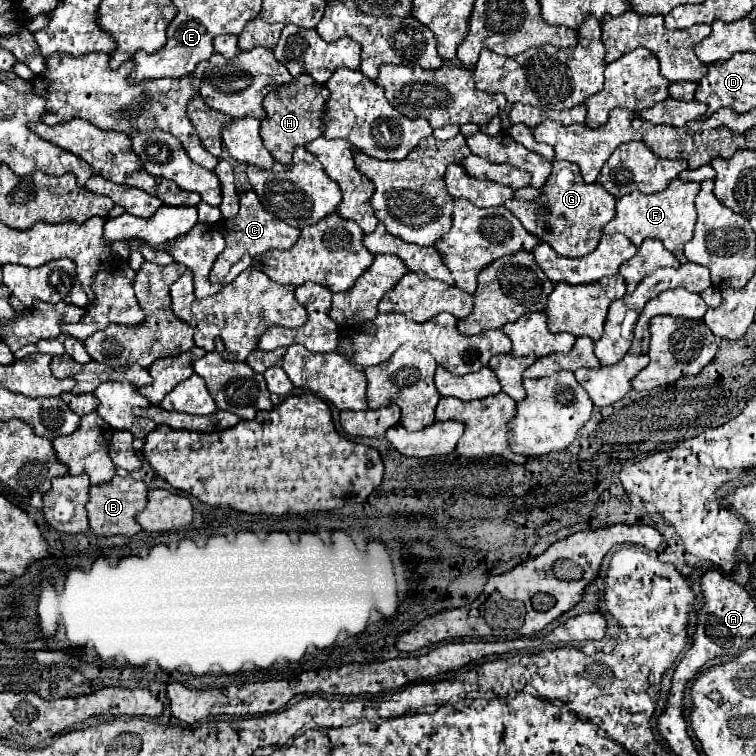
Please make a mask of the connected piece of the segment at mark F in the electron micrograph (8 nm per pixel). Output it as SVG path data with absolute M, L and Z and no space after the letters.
M679 178L673 180L663 192L657 194L641 194L631 192L629 196L623 196L617 200L617 216L603 228L603 234L623 234L627 236L635 246L639 246L645 238L659 238L667 250L677 250L693 236L693 226L697 220L695 212L695 196L699 192L697 182L683 182Z

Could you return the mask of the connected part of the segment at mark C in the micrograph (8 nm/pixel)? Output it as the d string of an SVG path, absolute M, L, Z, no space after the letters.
M247 190L243 192L241 196L241 208L239 208L239 214L237 218L233 220L221 220L221 232L225 236L225 242L227 242L227 250L221 252L213 264L213 270L211 270L211 276L209 280L213 282L223 282L223 278L229 274L231 266L237 264L243 256L259 256L259 254L265 254L267 250L289 250L295 246L295 242L299 240L299 230L297 228L291 228L289 224L277 220L275 216L271 216L259 202L257 194L253 190Z

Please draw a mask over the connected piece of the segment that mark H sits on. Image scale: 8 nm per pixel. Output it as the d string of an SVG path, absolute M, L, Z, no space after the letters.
M299 76L289 86L279 86L275 92L269 92L263 100L267 118L261 122L261 138L271 156L281 164L291 164L293 150L309 144L311 140L323 136L323 116L325 104L329 100L329 90L325 86L313 84L311 76Z

